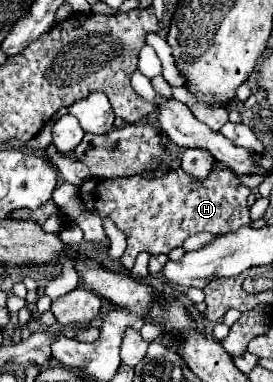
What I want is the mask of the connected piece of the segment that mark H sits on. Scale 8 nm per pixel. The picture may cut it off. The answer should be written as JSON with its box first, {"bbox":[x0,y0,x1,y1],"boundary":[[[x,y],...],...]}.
{"bbox":[77,161,251,271],"boundary":[[[215,161],[211,173],[203,181],[197,181],[183,169],[173,169],[161,179],[87,179],[79,187],[77,197],[81,199],[87,213],[101,219],[111,219],[117,229],[125,233],[127,249],[120,262],[129,271],[141,251],[147,251],[151,255],[169,253],[171,249],[181,247],[183,241],[193,233],[207,231],[221,235],[243,225],[251,225],[247,207],[249,193],[249,187],[245,187],[231,169]]]}

